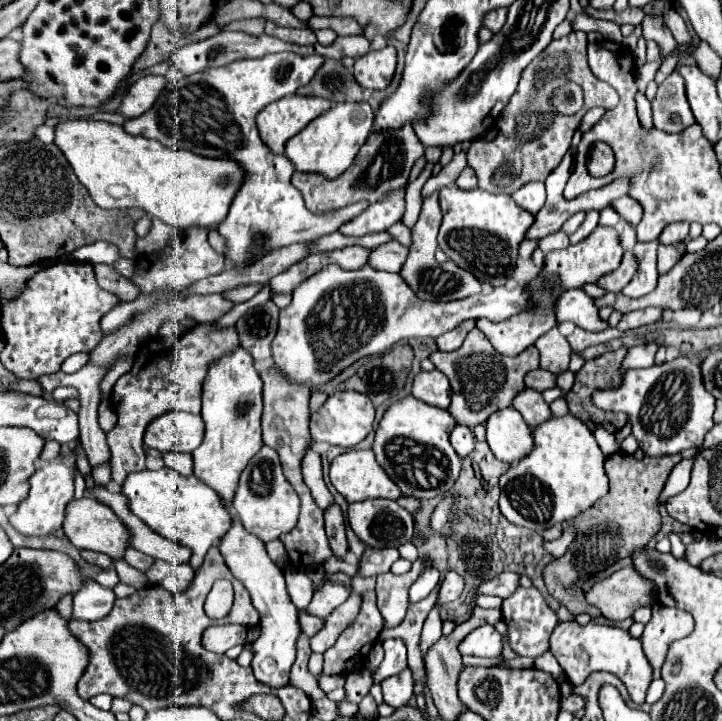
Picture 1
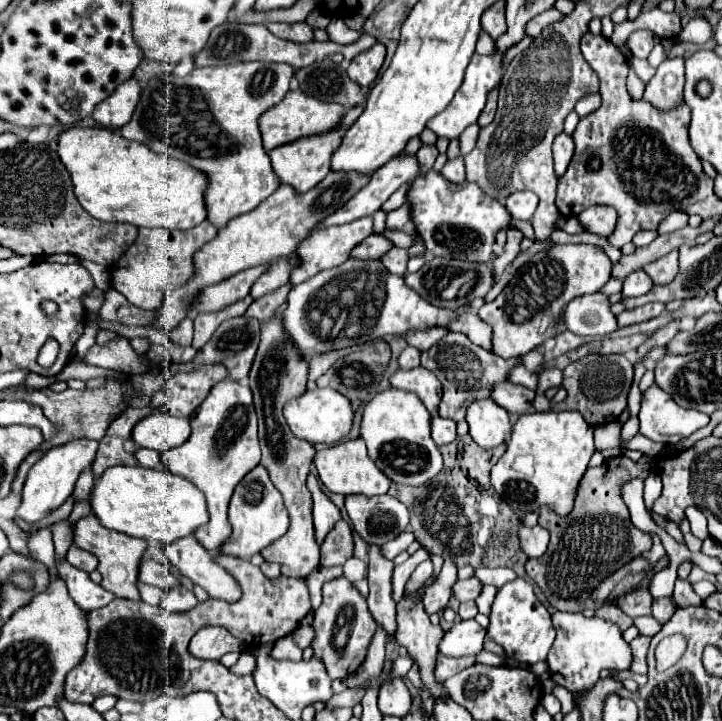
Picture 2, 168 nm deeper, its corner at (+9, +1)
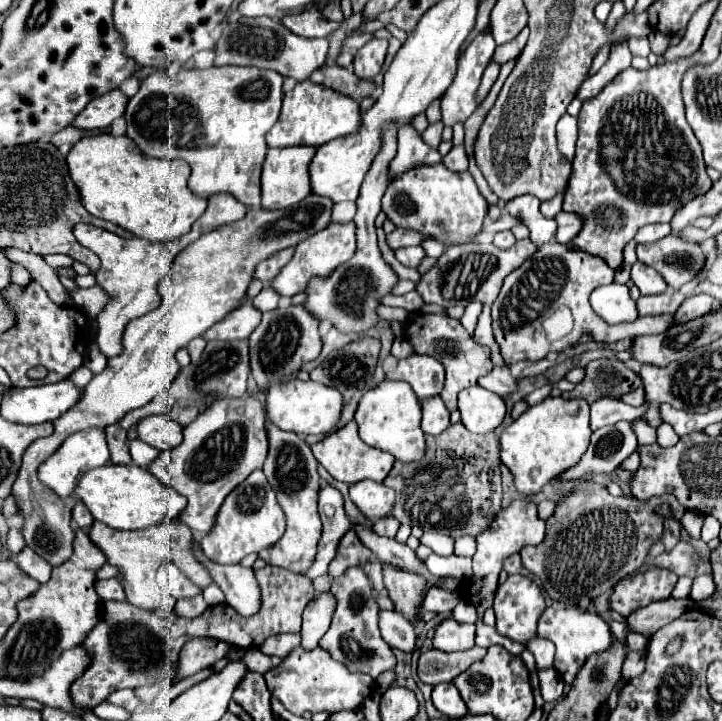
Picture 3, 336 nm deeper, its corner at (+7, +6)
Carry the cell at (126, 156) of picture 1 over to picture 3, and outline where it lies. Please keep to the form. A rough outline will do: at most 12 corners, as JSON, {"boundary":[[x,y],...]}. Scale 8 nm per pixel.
{"boundary":[[127,136],[67,156],[81,204],[149,242],[187,234],[207,200],[189,164]]}

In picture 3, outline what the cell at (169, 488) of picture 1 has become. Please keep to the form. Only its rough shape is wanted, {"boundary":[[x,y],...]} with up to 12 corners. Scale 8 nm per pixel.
{"boundary":[[145,468],[87,470],[73,496],[115,530],[177,518],[181,494]]}

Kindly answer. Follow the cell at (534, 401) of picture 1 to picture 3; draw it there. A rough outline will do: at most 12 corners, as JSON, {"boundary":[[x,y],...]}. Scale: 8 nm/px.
{"boundary":[[495,366],[477,384],[485,390],[509,396],[517,380],[507,366]]}

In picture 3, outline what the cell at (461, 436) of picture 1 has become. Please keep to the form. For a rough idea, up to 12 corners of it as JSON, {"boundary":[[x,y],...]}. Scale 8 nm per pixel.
{"boundary":[[439,396],[421,400],[421,430],[441,434],[449,410]]}

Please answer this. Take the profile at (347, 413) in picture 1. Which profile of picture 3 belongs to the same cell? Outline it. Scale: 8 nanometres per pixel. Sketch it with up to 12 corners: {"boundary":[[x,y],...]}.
{"boundary":[[299,378],[269,386],[265,418],[285,432],[327,434],[335,388]]}

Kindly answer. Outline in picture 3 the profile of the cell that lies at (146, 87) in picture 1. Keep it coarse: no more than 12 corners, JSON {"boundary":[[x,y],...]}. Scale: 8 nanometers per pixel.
{"boundary":[[121,90],[93,98],[71,126],[99,130],[125,114]]}

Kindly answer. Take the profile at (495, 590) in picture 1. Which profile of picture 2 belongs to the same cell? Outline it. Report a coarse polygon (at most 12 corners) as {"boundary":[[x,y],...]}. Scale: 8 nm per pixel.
{"boundary":[[477,577],[457,581],[453,595],[459,601],[475,601],[483,591]]}

